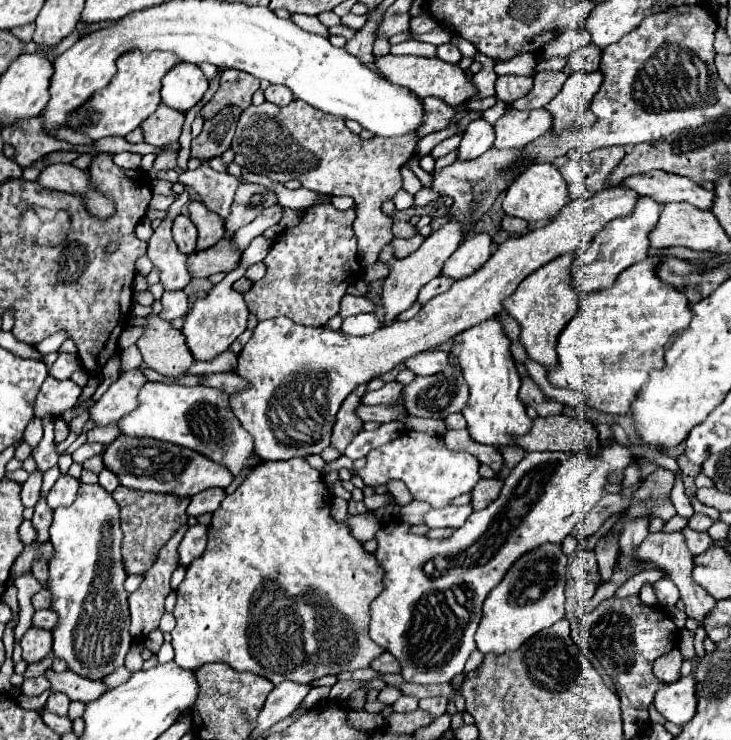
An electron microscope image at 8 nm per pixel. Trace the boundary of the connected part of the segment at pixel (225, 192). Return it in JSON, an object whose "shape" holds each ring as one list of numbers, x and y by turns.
{"shape":[[206,162,196,172,190,172,190,170,180,172,178,182,194,188,204,198,204,204,222,218,226,218,230,214,234,192,240,184,230,174,214,172,212,168,208,168]]}

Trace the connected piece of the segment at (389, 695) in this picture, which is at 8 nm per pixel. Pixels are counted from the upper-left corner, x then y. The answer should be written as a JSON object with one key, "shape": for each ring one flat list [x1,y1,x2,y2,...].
{"shape":[[386,686,384,690,380,690,380,696,378,696,378,700,380,702,384,702,384,704,394,704,398,698,400,698,400,690,398,688,394,688,394,686]]}

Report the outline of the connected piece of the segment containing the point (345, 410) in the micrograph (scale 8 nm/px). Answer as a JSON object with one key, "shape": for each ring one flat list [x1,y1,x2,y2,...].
{"shape":[[360,386,358,390,354,390,354,394,350,394,350,398,346,398,346,402,342,402,342,406,338,410,336,424,334,424,334,430,332,430,332,442,330,442,330,446,336,448,340,454,344,454,346,446,354,440,354,436,364,426,364,422,354,414,356,404,364,396,364,392,366,392,366,386]]}

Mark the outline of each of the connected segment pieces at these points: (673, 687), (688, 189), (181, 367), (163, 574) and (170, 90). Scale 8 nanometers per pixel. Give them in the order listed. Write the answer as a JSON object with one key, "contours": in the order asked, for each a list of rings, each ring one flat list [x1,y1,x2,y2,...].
{"contours":[[[694,674,682,676,674,684,666,684,656,692,656,710,674,724,688,722,694,716]],[[650,170,646,174,628,176,622,180,620,186,630,188,642,196,652,196,662,204,690,202,702,210,710,210,712,200,714,200,714,192,700,188,690,178,678,176,678,174,668,174,662,170]],[[160,316,142,318,146,332,138,338,144,364,166,378,182,378,188,368,196,362,186,346,186,338,180,330,172,328,170,322]],[[182,526,182,528,170,538,170,542,160,550,158,560,154,562,154,566,152,566,152,568,148,570,148,574,144,576,140,588,138,588,134,594,130,594,130,598,128,598,128,606,130,606,130,636,132,636,134,640,146,638,146,636,148,636,152,630,156,630,158,624,160,624,160,616,162,616,162,612,164,612,164,598,166,598,166,594,170,592,170,576,172,576,172,572,176,570,178,558,180,558,180,556,178,556,178,546,180,546,180,542,182,542,186,530,188,530,188,526]],[[180,62,172,66,162,78,162,102,174,110,188,112,202,100,206,90,208,80,194,64]]]}

